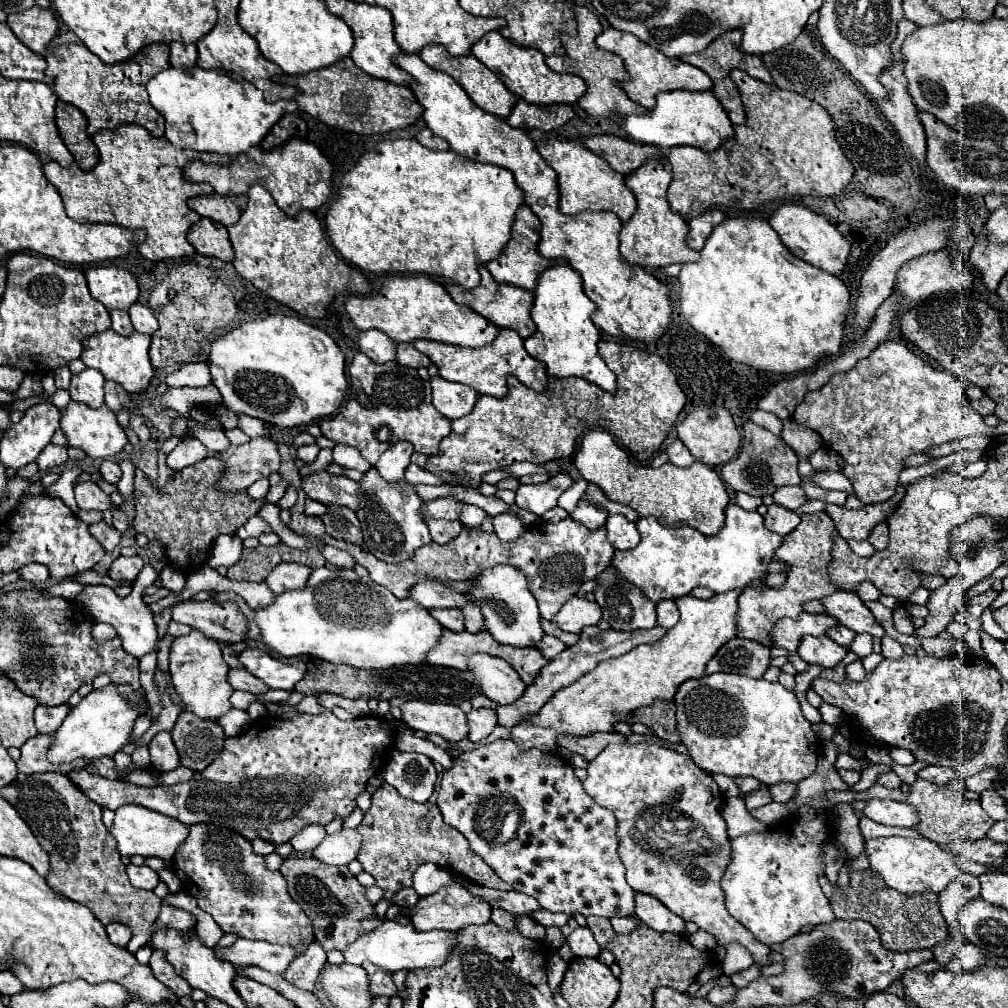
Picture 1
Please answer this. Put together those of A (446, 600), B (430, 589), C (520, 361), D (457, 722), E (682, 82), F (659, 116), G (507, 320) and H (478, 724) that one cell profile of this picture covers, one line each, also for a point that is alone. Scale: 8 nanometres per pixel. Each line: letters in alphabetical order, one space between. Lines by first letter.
A B
C
D
E
F
G
H

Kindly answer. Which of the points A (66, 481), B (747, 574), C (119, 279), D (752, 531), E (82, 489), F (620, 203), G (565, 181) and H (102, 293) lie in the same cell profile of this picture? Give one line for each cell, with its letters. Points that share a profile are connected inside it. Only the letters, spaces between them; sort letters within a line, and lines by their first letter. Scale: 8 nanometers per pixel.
A
B D
C H
E
F G

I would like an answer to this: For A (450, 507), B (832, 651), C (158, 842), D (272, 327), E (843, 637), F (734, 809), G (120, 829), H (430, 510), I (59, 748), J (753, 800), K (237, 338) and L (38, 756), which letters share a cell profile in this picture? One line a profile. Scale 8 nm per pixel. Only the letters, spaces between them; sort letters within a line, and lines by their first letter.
A H
B
C G
D K
E
F
I
J
L

